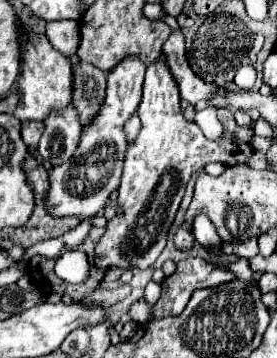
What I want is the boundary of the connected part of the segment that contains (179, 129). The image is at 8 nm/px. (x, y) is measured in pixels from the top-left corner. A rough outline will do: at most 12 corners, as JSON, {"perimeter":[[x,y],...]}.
{"perimeter":[[165,57],[147,67],[143,127],[93,261],[153,267],[195,171],[249,165],[183,117]]}

